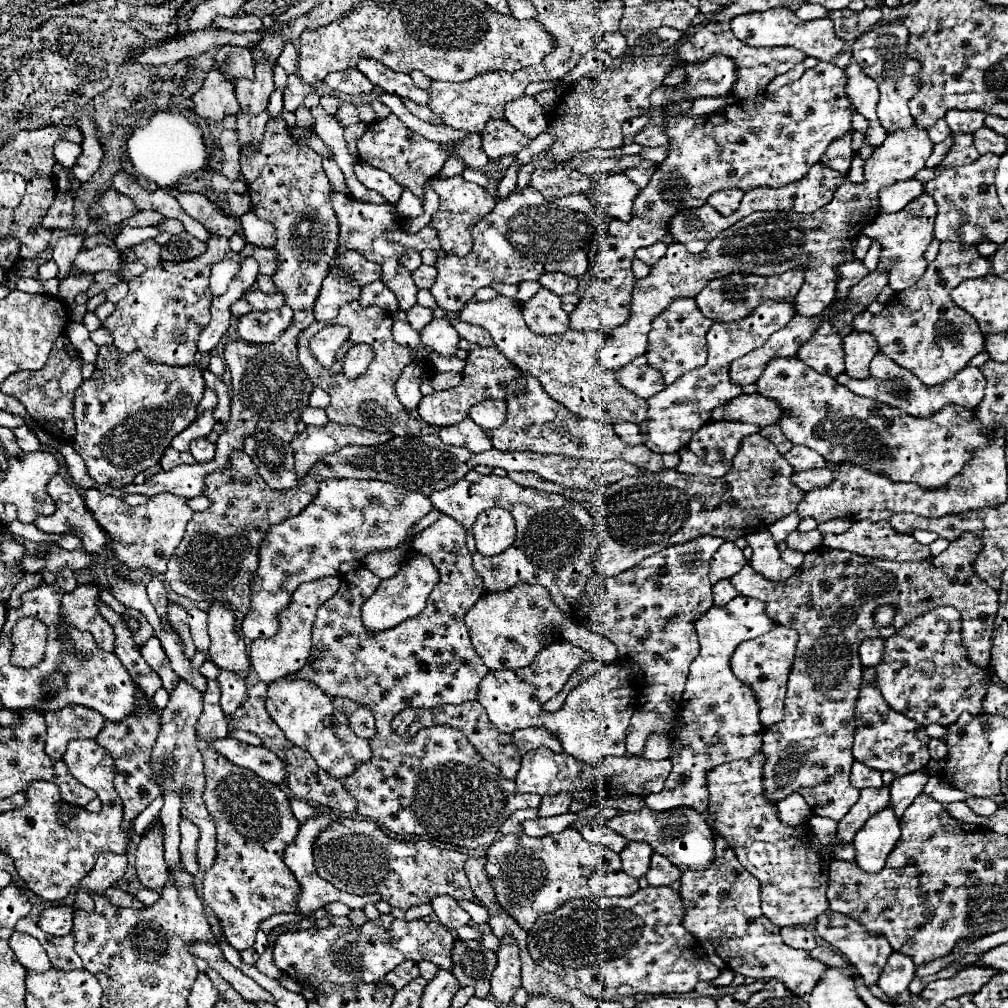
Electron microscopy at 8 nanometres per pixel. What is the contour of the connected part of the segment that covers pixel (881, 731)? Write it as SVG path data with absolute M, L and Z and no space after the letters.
M866 668L862 674L860 696L856 700L858 730L854 734L852 756L854 760L866 764L872 770L892 772L894 778L922 770L930 762L928 754L930 736L926 734L924 726L916 724L916 720L910 720L904 714L888 708L886 700L880 696L880 690L874 686L874 674L876 674L874 668Z

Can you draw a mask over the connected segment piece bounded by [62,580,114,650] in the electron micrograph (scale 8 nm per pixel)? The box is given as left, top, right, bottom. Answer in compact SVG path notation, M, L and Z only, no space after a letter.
M98 582L78 584L72 594L64 594L62 616L66 622L78 630L92 632L102 650L114 650L114 628L98 614L96 602L100 600Z

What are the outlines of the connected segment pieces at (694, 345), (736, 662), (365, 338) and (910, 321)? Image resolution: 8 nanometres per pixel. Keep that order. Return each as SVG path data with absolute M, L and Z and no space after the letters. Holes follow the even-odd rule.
M674 300L666 312L662 312L654 322L648 334L648 362L652 368L664 374L664 384L672 384L684 372L696 370L706 364L706 332L712 326L712 320L706 318L694 300Z
M776 626L772 632L740 644L732 654L730 668L738 680L742 680L746 686L750 686L756 692L756 698L760 702L760 722L764 728L784 718L784 694L796 654L796 642L798 642L798 632L794 628Z
M358 300L342 304L340 312L334 320L328 320L326 324L312 322L306 330L300 332L300 336L298 336L298 358L300 358L300 366L306 370L312 384L320 386L330 396L330 404L324 408L330 422L356 424L356 426L372 430L372 432L392 432L394 436L418 436L420 434L420 422L400 404L400 400L396 398L396 392L394 392L394 382L402 374L404 366L408 366L412 362L412 350L394 342L394 338L392 338L392 318L386 310L376 308L376 306L360 308ZM328 324L348 326L352 332L350 332L348 342L338 350L334 366L322 368L314 360L312 352L308 350L308 342L312 340L312 336L316 332L320 332ZM352 344L370 344L374 348L374 362L370 364L370 368L362 376L358 376L354 380L346 378L344 372L342 372L342 360L344 360L344 356L346 356L346 352L350 350Z
M942 242L936 260L928 264L928 270L912 288L894 294L880 314L870 314L868 310L858 314L852 328L858 332L872 332L878 340L880 352L898 366L910 370L926 386L940 384L956 376L978 352L984 350L984 334L976 320L950 300L950 290L968 278L988 274L988 268L990 260L982 258L976 246Z

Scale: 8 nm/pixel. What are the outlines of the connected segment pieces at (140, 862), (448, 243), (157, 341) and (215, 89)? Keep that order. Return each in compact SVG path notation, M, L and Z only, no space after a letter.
M152 826L140 840L136 850L136 876L144 888L156 890L164 888L168 880L168 870L164 862L162 846L162 826Z
M434 176L432 178L432 190L440 198L440 208L432 216L430 226L436 230L438 240L442 244L442 250L448 254L464 256L472 250L472 228L494 208L496 200L488 194L486 188L466 182L462 176L452 176L452 178L442 178Z
M212 236L202 256L188 262L160 262L146 270L138 278L130 280L128 294L116 304L114 314L104 322L104 328L112 332L114 344L122 352L142 350L152 362L170 366L188 366L196 358L196 340L210 322L212 292L208 276L212 264L226 258L228 238Z
M218 70L208 72L202 88L192 96L192 104L194 114L212 122L222 122L224 116L240 112L234 84L224 80L222 72Z

